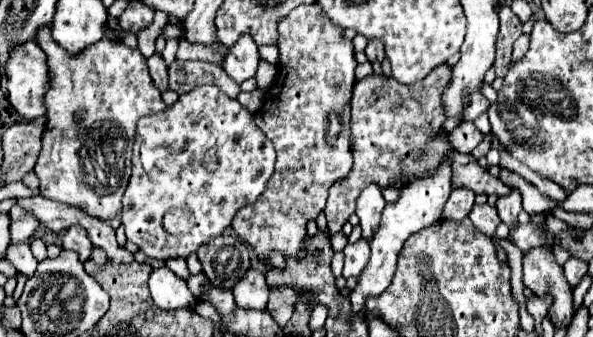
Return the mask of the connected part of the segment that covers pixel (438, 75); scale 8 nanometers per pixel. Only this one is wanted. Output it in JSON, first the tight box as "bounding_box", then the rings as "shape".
{"bounding_box":[324,64,508,232],"shape":[[[448,64],[438,66],[428,74],[428,78],[406,86],[388,78],[384,74],[370,74],[354,84],[352,96],[352,154],[354,166],[350,174],[330,188],[330,196],[324,208],[328,218],[328,232],[340,232],[344,222],[354,214],[356,200],[364,186],[376,182],[380,188],[392,186],[400,182],[412,182],[416,174],[424,174],[424,170],[432,170],[444,154],[452,158],[452,188],[470,188],[474,194],[508,194],[508,186],[488,174],[472,154],[456,152],[446,138],[444,124],[444,104],[440,102],[440,94],[448,88],[452,78],[452,68]]]}

